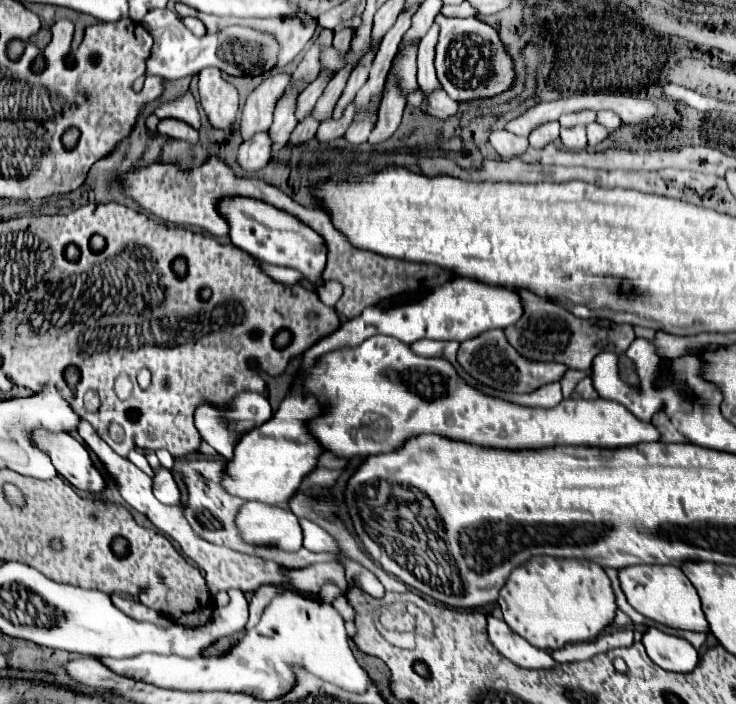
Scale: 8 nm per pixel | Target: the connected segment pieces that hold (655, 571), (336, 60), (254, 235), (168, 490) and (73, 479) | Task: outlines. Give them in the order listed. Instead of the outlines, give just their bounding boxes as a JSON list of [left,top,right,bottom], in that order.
[[618,565,708,631],[322,47,344,73],[216,195,328,281],[154,469,180,505],[36,431,108,493]]

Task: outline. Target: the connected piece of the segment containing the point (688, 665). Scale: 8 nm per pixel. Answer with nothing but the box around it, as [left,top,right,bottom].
[642,627,698,673]

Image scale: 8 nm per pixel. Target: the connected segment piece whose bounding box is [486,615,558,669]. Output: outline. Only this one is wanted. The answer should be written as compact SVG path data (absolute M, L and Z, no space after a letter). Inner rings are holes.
M486 615L486 619L488 619L486 631L488 631L490 643L514 665L524 669L552 669L558 665L550 655L550 651L530 645L526 639L516 635L506 625L504 619L498 619L494 615Z

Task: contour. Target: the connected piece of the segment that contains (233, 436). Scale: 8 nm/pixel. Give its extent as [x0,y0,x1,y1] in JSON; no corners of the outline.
[194,391,272,459]

